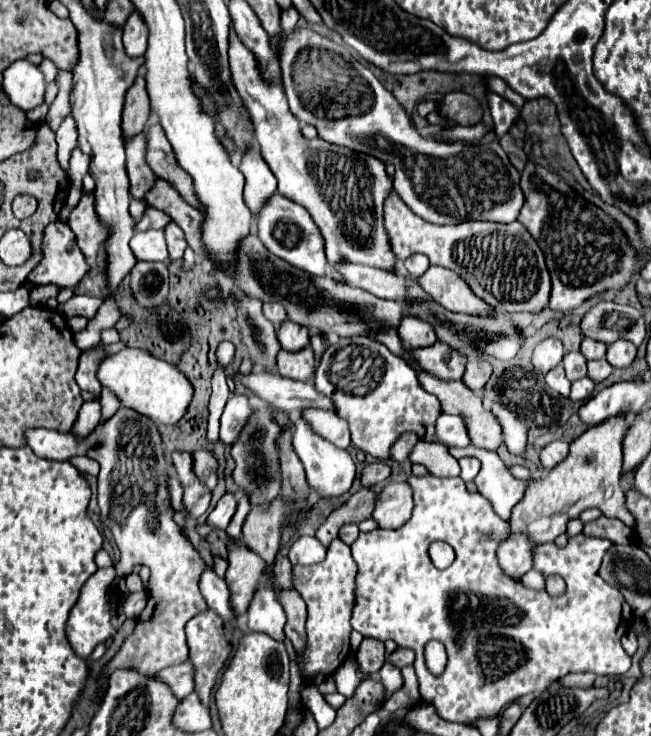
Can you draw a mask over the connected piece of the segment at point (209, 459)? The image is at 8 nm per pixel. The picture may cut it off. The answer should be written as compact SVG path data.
M198 450L192 454L192 460L194 460L196 476L200 476L202 484L208 490L214 490L214 486L216 486L216 460L214 460L214 456L210 452Z

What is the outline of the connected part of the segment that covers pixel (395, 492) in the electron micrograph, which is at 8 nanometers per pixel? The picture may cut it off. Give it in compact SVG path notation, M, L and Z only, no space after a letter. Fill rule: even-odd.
M392 482L376 496L372 520L380 528L400 528L412 514L412 490L404 482Z

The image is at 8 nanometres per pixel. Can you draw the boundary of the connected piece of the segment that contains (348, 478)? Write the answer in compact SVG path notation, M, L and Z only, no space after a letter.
M298 418L294 422L294 434L292 434L292 444L294 444L294 452L298 454L298 458L302 460L304 468L306 468L306 478L310 488L316 492L316 496L320 500L330 500L330 498L338 498L342 494L346 494L352 486L354 480L354 460L350 458L350 454L346 450L336 448L334 444L326 442L324 438L320 438L318 434L312 432L312 428L308 426L306 420Z

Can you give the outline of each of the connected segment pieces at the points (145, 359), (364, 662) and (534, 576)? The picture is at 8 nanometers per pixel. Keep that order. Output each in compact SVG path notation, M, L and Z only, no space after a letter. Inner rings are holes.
M124 348L118 354L106 356L98 364L96 376L104 388L116 394L124 408L132 408L142 416L148 416L154 424L176 424L192 400L192 386L186 376L178 372L174 364L148 356L144 350Z
M364 638L358 652L356 652L358 668L362 674L376 674L382 664L386 662L386 652L384 652L384 642Z
M534 570L526 572L526 574L520 578L520 582L522 582L526 588L534 588L534 590L542 590L542 588L544 588L544 576L538 574L538 572L534 572Z

